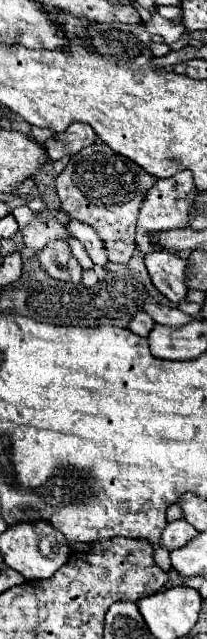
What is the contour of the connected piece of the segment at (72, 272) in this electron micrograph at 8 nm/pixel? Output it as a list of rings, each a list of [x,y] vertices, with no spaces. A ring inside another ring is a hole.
[[[66,241],[50,243],[46,249],[40,251],[38,257],[50,277],[58,281],[70,281],[70,283],[82,281],[82,265],[76,261]]]

